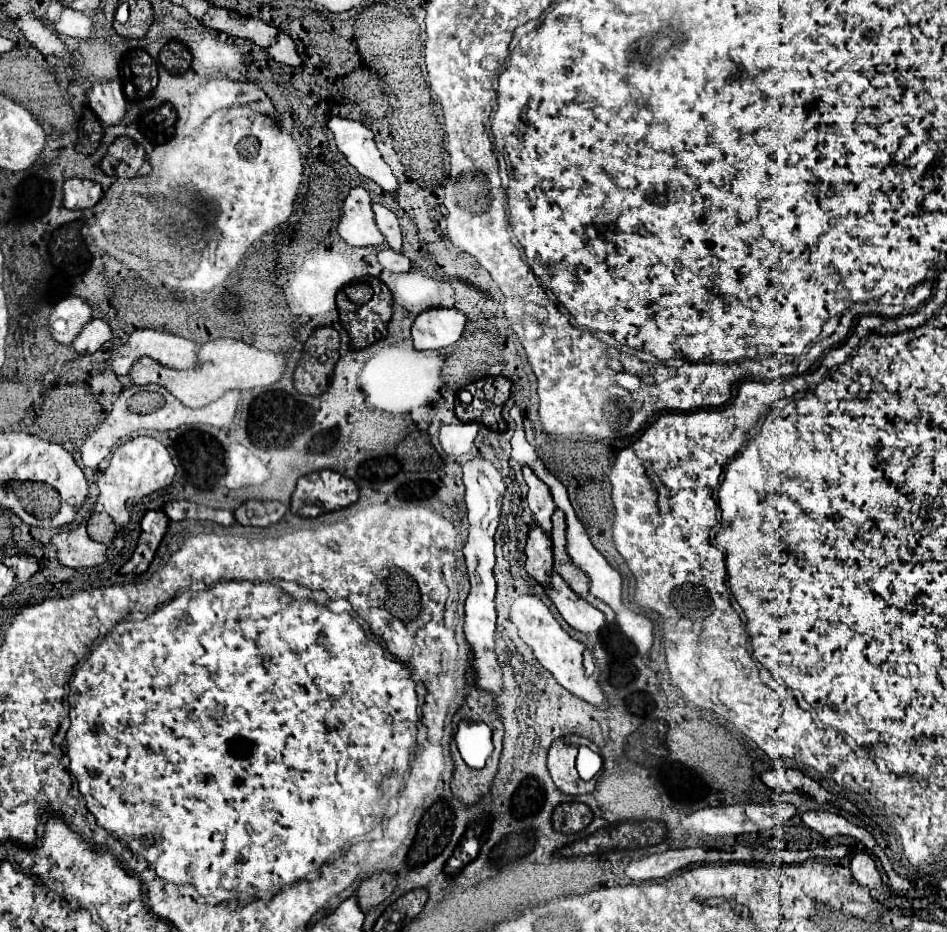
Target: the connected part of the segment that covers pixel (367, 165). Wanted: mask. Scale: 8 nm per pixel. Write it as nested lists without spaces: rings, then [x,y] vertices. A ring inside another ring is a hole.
[[[331,117],[327,127],[333,131],[339,151],[347,157],[347,161],[355,169],[359,169],[369,179],[377,177],[375,181],[385,191],[395,191],[397,189],[397,179],[391,173],[389,165],[383,161],[375,141],[373,141],[373,131],[371,129],[367,129],[361,121],[343,119],[343,117]],[[379,163],[383,167],[379,167]]]

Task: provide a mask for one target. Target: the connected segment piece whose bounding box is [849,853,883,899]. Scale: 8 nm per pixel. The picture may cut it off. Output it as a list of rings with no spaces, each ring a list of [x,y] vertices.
[[[867,853],[853,855],[851,861],[849,861],[849,869],[851,869],[851,873],[853,873],[853,877],[855,877],[855,881],[859,885],[869,887],[869,891],[871,891],[871,895],[875,899],[879,899],[883,895],[881,875],[879,875],[879,871],[875,867],[875,861]]]

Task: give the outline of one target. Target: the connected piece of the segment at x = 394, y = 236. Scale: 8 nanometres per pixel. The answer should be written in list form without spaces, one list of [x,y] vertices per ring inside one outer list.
[[[373,205],[373,211],[375,211],[375,221],[377,221],[377,227],[379,231],[385,235],[385,241],[387,245],[393,249],[393,251],[401,251],[401,227],[399,227],[399,221],[395,217],[393,211],[389,211],[387,207],[383,205]]]

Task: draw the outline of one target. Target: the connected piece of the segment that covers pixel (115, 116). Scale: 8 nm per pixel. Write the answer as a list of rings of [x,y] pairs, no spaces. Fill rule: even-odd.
[[[119,81],[95,83],[89,93],[89,107],[105,125],[119,125],[127,113],[127,99]]]

